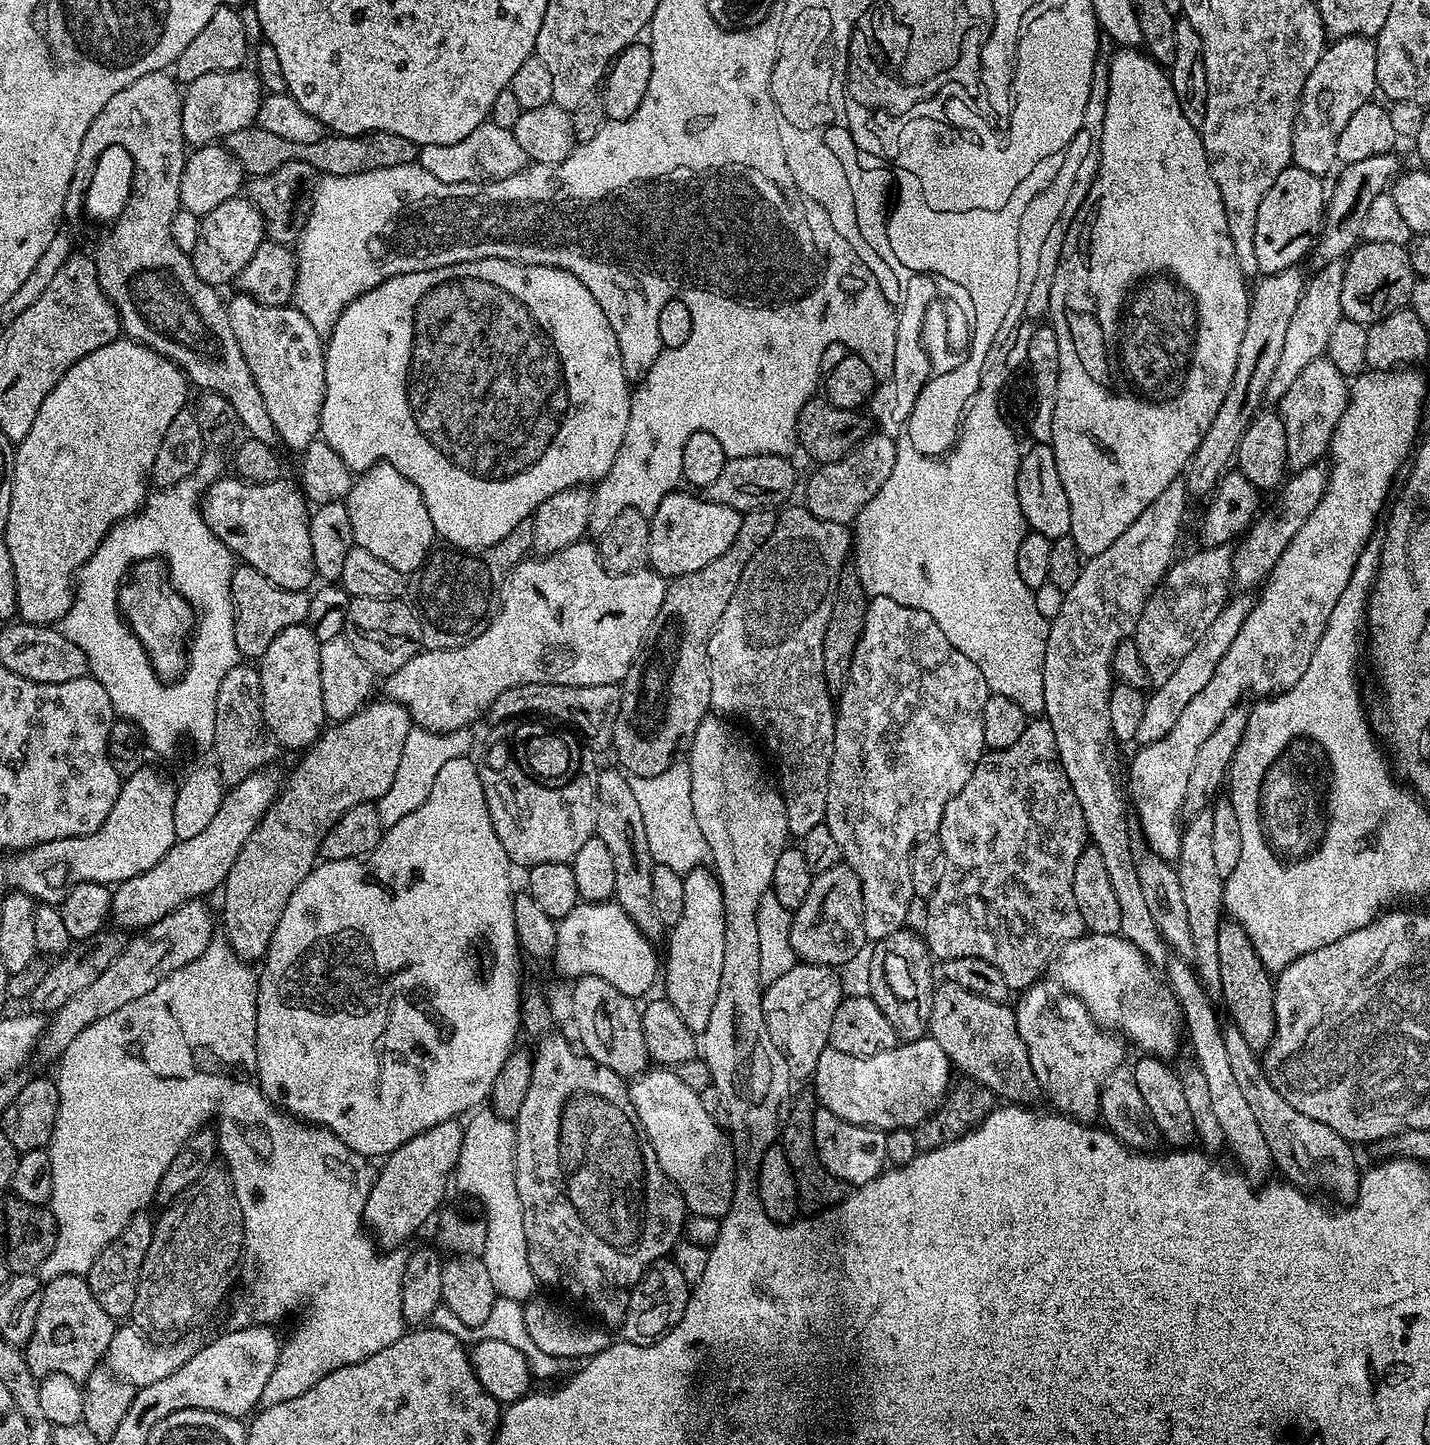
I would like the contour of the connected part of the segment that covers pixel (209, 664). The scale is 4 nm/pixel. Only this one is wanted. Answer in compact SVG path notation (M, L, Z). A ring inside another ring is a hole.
M212 458L205 460L182 482L172 488L153 491L144 501L144 507L125 520L120 520L104 535L104 540L94 550L90 559L80 567L74 581L72 605L66 615L58 621L58 627L74 646L82 649L88 659L88 670L93 680L97 680L110 694L112 711L117 717L131 720L140 727L144 743L156 752L172 752L176 743L184 735L193 736L204 746L211 745L214 738L214 714L218 686L222 686L222 678L241 659L236 645L236 611L232 608L232 572L238 567L237 557L213 534L210 526L204 521L202 497L208 488L221 475L220 464ZM152 552L164 552L168 560L172 560L172 576L176 576L176 588L184 592L184 596L192 596L196 604L200 604L200 636L196 636L196 652L192 652L192 672L184 676L184 684L176 684L172 692L160 692L160 684L156 684L156 676L148 672L148 660L144 660L144 652L140 652L140 644L124 632L124 624L116 620L116 580L120 580L120 572L128 568L128 560L136 560L136 556L152 556Z

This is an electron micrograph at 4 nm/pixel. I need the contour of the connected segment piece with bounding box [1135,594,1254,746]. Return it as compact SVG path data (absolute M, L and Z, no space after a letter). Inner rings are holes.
M1233 595L1224 605L1218 618L1214 618L1214 622L1210 622L1206 634L1202 634L1202 638L1198 638L1197 644L1194 645L1194 650L1190 650L1190 654L1186 654L1186 658L1182 658L1182 663L1178 665L1178 670L1174 670L1174 674L1170 674L1170 679L1151 689L1152 696L1150 692L1146 699L1146 711L1142 713L1141 723L1138 726L1138 734L1135 738L1137 745L1153 744L1166 738L1166 734L1170 734L1170 730L1174 730L1174 722L1178 722L1182 710L1186 710L1187 704L1201 690L1206 690L1206 682L1210 682L1210 678L1214 678L1214 670L1218 670L1218 662L1222 662L1222 654L1226 654L1226 650L1230 650L1230 642L1234 642L1234 638L1238 638L1238 630L1242 630L1242 622L1246 622L1254 603L1251 595L1236 595Z

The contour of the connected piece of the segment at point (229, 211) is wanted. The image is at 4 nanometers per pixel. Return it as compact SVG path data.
M235 196L222 202L222 206L214 206L214 210L201 219L198 246L190 253L198 278L213 286L228 284L231 280L233 283L265 238L264 219L251 200Z

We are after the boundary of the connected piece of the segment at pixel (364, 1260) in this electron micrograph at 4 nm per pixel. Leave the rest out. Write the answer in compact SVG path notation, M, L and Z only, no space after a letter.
M213 939L197 960L174 970L174 974L158 982L158 986L154 986L150 994L142 994L142 998L134 1002L126 1002L122 1010L114 1010L114 1014L106 1014L106 1018L98 1018L98 1022L86 1026L86 1030L82 1030L82 1034L78 1034L78 1038L74 1038L74 1042L66 1046L66 1050L60 1055L58 1061L60 1069L54 1073L58 1090L58 1114L52 1138L46 1145L54 1174L50 1209L56 1220L56 1245L49 1257L42 1262L38 1275L41 1281L47 1282L59 1276L84 1276L88 1273L93 1260L98 1254L102 1254L102 1250L111 1240L118 1238L118 1234L124 1229L128 1219L135 1216L137 1212L147 1209L148 1203L150 1205L153 1203L158 1182L162 1174L166 1174L166 1166L170 1166L174 1154L178 1154L180 1147L191 1138L197 1128L205 1127L209 1123L208 1119L215 1112L221 1111L216 1124L214 1123L218 1152L222 1160L224 1156L223 1163L232 1175L232 1185L236 1191L238 1206L242 1210L246 1256L256 1263L256 1273L253 1274L248 1289L241 1294L240 1301L236 1304L236 1312L240 1317L234 1321L235 1327L248 1328L251 1324L272 1326L277 1323L275 1320L282 1319L287 1312L294 1311L299 1304L305 1304L308 1307L304 1321L293 1330L292 1337L283 1345L280 1361L276 1364L274 1374L270 1374L270 1382L266 1382L266 1388L262 1390L261 1401L269 1405L290 1398L298 1398L298 1394L310 1390L310 1386L319 1382L321 1376L330 1374L334 1369L347 1364L362 1362L370 1358L370 1354L378 1354L378 1350L386 1350L390 1342L398 1342L398 1338L406 1331L402 1318L402 1294L400 1293L400 1279L404 1273L406 1256L400 1250L392 1250L387 1254L382 1254L386 1256L379 1256L376 1253L378 1248L373 1237L366 1231L364 1207L374 1179L373 1161L367 1156L358 1154L350 1146L346 1146L346 1142L339 1140L327 1128L309 1126L281 1110L265 1096L255 1079L239 1080L236 1077L251 1077L256 1071L256 995L260 986L257 969L252 968L255 967L249 961L240 959L234 949L223 939Z

